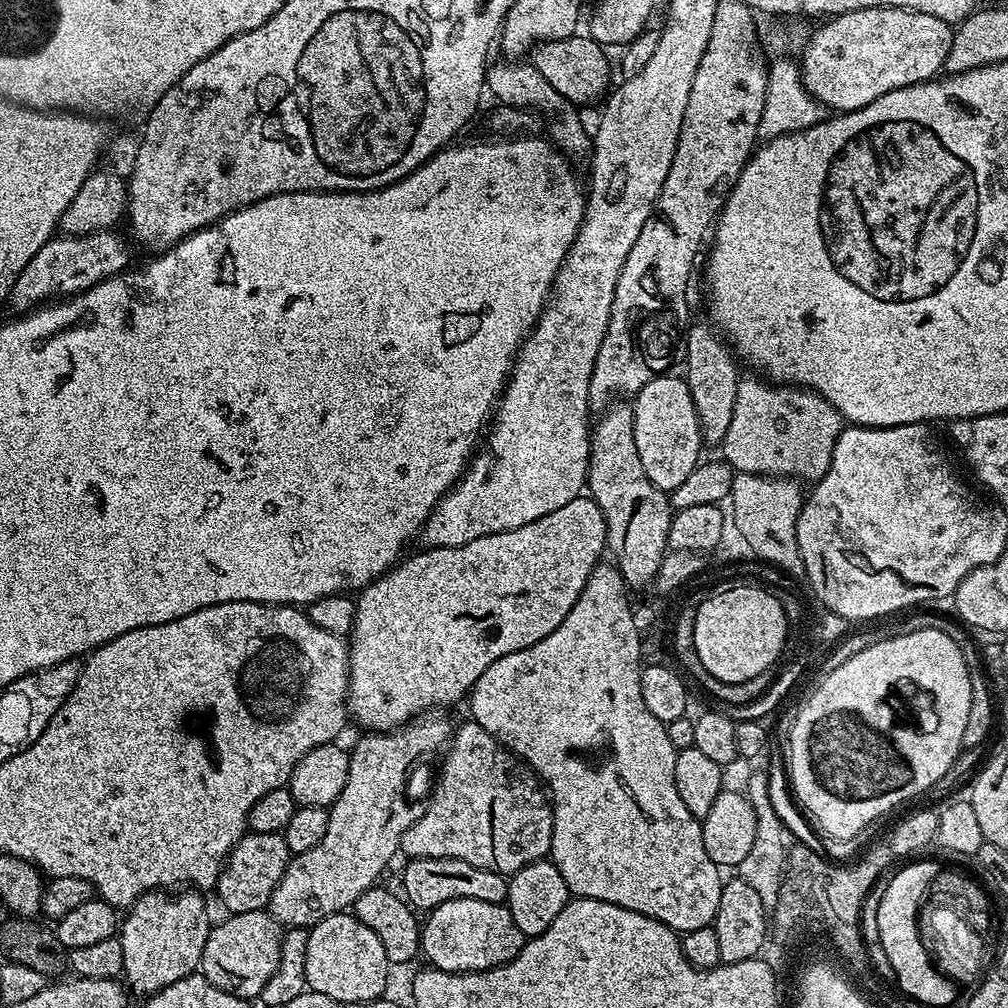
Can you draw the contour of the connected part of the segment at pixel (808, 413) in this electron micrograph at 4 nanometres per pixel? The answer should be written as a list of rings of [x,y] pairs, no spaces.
[[[756,378],[760,380],[741,379],[738,386],[738,394],[734,398],[734,418],[730,418],[730,430],[726,430],[726,438],[722,445],[723,459],[727,461],[736,472],[753,472],[759,476],[783,476],[785,478],[799,478],[801,481],[815,482],[826,474],[826,470],[832,461],[834,454],[834,442],[838,442],[840,430],[842,427],[842,417],[838,410],[834,410],[834,406],[830,406],[830,402],[826,402],[826,398],[822,398],[819,392],[814,392],[799,386],[781,386],[775,382],[769,382],[764,378]]]

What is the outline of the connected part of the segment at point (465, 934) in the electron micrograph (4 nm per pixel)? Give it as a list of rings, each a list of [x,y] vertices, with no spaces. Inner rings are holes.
[[[454,898],[431,909],[427,916],[420,930],[420,952],[431,967],[444,972],[484,972],[502,966],[519,954],[526,939],[504,904]]]

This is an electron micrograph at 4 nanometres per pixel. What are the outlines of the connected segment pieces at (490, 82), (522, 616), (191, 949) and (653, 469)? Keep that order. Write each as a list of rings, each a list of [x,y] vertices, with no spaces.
[[[504,62],[508,64],[493,63],[486,72],[486,88],[489,93],[493,92],[495,98],[501,104],[510,104],[514,108],[531,110],[537,114],[544,112],[556,112],[552,116],[552,136],[551,143],[555,144],[565,156],[575,158],[575,156],[587,157],[590,152],[590,132],[584,129],[584,124],[580,121],[579,111],[573,110],[568,101],[538,70],[531,62]]]
[[[582,494],[574,498],[574,502],[566,502],[558,510],[550,514],[542,514],[542,518],[534,518],[526,526],[518,526],[514,530],[506,530],[498,534],[490,534],[486,538],[474,538],[474,542],[466,542],[466,546],[454,546],[453,548],[430,548],[425,547],[424,552],[417,556],[401,559],[399,563],[388,569],[383,576],[373,580],[365,588],[360,589],[355,597],[356,622],[352,625],[350,643],[348,644],[348,710],[351,719],[357,720],[364,730],[374,732],[388,732],[392,728],[400,728],[413,718],[419,718],[429,710],[440,710],[443,704],[456,704],[465,699],[471,693],[474,682],[498,658],[506,654],[514,654],[518,650],[526,650],[534,646],[534,642],[542,642],[546,634],[550,634],[570,614],[574,602],[578,602],[578,594],[586,586],[586,582],[592,577],[596,565],[601,563],[600,556],[606,552],[609,543],[608,531],[606,530],[606,518],[602,510],[592,501],[591,496]]]
[[[164,890],[145,892],[127,909],[125,916],[128,917],[119,921],[118,938],[122,942],[123,979],[135,995],[137,992],[140,998],[153,996],[158,990],[170,986],[170,982],[178,982],[178,978],[191,976],[199,969],[202,950],[206,950],[206,938],[213,925],[213,921],[208,920],[208,912],[204,909],[204,900],[200,896],[203,895],[196,890],[180,890],[175,894]]]
[[[661,374],[656,376],[642,390],[634,394],[632,425],[634,442],[638,446],[638,462],[646,470],[646,478],[655,488],[670,494],[689,476],[690,470],[702,460],[700,448],[700,423],[694,410],[694,398],[690,398],[687,379],[683,375]]]

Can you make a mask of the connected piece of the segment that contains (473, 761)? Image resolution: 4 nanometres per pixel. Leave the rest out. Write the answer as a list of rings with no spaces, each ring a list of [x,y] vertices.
[[[465,720],[461,728],[459,725],[453,731],[446,745],[448,753],[440,768],[438,764],[439,775],[435,777],[431,799],[423,805],[424,812],[422,808],[413,824],[402,834],[400,852],[408,858],[458,858],[470,862],[470,866],[494,870],[507,878],[522,870],[522,866],[545,859],[551,853],[552,804],[536,773],[519,756],[486,734],[475,720]]]

